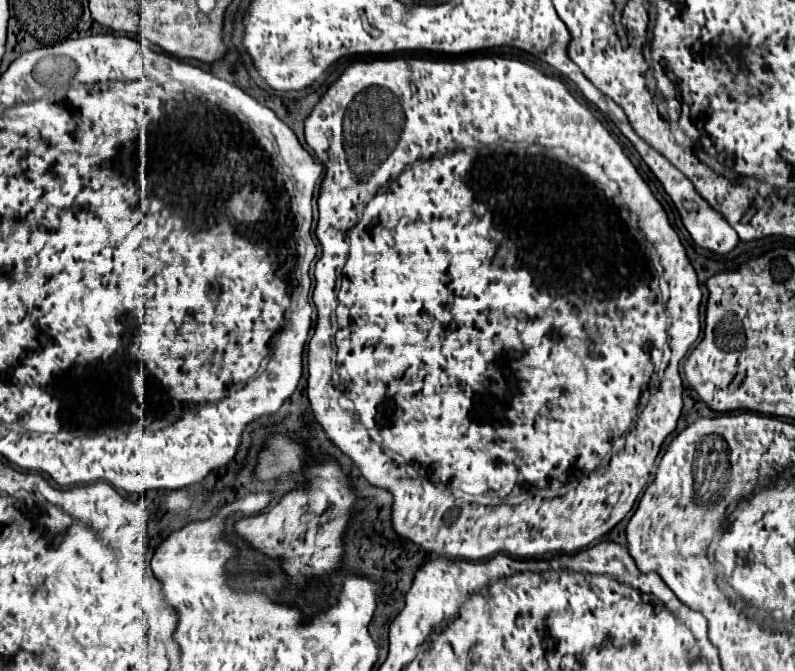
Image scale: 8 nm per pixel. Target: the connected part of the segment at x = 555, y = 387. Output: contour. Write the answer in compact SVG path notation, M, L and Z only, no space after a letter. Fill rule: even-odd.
M497 55L472 56L467 57L465 61L407 57L390 59L377 58L371 61L371 63L357 61L357 63L353 63L353 65L349 65L349 67L345 69L345 73L325 91L325 95L321 97L321 101L313 107L311 115L305 119L305 139L307 139L307 145L315 151L315 155L319 157L319 161L321 161L323 167L325 167L325 177L323 177L323 183L321 183L321 187L319 187L319 197L317 197L317 205L319 205L319 223L317 223L317 231L315 231L315 233L317 233L317 239L319 239L319 243L321 243L323 255L321 255L321 259L319 259L317 265L315 265L313 301L315 301L315 305L317 305L317 325L315 325L315 333L313 333L313 337L311 337L307 346L309 372L307 379L307 396L312 410L315 411L315 417L317 417L317 421L321 423L323 431L327 433L327 437L329 437L345 455L349 455L349 457L353 459L353 463L359 467L359 471L365 475L365 479L369 479L369 483L373 483L373 485L377 485L377 487L383 487L383 489L389 489L389 491L393 493L393 527L395 527L395 531L397 531L401 537L411 539L413 543L421 545L425 551L431 551L431 553L435 553L435 555L441 555L441 557L457 557L457 559L473 559L473 561L477 561L477 559L487 559L487 557L493 557L493 555L497 555L497 553L507 553L507 555L523 557L523 559L543 557L543 555L547 555L547 553L575 553L575 551L581 551L583 547L591 545L593 541L597 541L597 539L603 537L605 533L609 533L609 531L631 511L635 499L637 499L639 493L645 489L645 485L647 485L650 480L651 473L655 472L655 460L661 451L661 445L663 445L665 437L673 433L673 429L677 427L677 419L679 419L681 409L683 409L683 399L681 399L681 395L683 395L683 383L681 383L681 377L679 377L679 361L685 357L685 353L687 353L687 349L691 347L691 343L699 337L699 303L701 303L701 289L699 289L699 283L697 283L697 273L695 273L695 269L693 269L693 265L691 265L691 261L689 261L689 257L687 257L685 247L681 245L677 233L675 233L673 227L669 225L669 219L667 213L665 213L665 209L663 209L661 203L653 197L649 185L641 179L641 175L627 155L623 153L623 149L621 149L621 145L618 141L606 129L602 122L594 116L586 104L578 102L570 91L567 91L565 83L560 79L543 75L541 71L537 71L532 65L520 60L503 58ZM577 115L585 115L587 119L577 121ZM343 121L345 121L345 127L349 129L347 133L343 133ZM345 135L363 135L363 137L369 137L367 141L363 139L363 143L369 143L369 145L353 145L353 153L351 153L351 155L353 155L353 161L349 161L351 155L345 153L345 147L343 147L343 137L345 137ZM525 209L527 209L527 211L529 211L529 209L535 209L535 213L541 215L541 227L529 227L529 219L525 219L525 227L523 227L523 231L517 235L517 225L521 225L521 215L525 215ZM491 215L493 215L493 227L466 227L471 223L471 219L491 219ZM533 231L537 231L537 247L533 247ZM407 255L415 257L415 259L413 259L415 263L411 263L409 259L403 259L403 257L407 257ZM654 259L659 259L661 265L663 265L663 269L665 269L665 279L667 279L669 291L671 291L669 301L667 301L667 309L669 309L669 313L671 313L671 327L669 327L668 331L667 313L665 313L665 307L663 307L663 301L661 301L659 283L657 283L659 277L657 277L657 273L655 273L655 269L653 269L653 265L651 265L651 260ZM561 291L569 291L569 299L585 299L585 303L581 303L581 307L577 307L577 303L569 303L569 299L561 299ZM333 311L335 311L337 323L339 323L337 335L335 335L335 327L333 327ZM667 342L671 345L671 361L669 361L669 365L667 365L667 369L665 369L665 375L663 375L663 381L661 381L661 385L659 385L659 391L649 397L649 403L647 403L645 409L640 412L641 415L638 415L637 423L634 424L633 429L623 435L623 433L629 429L629 425L633 423L633 419L637 417L637 409L641 407L641 399L643 399L643 395L647 393L647 389L649 389L649 385L651 385L653 373L655 373L657 367L661 365L663 347L665 347L665 343ZM369 427L373 427L373 429L381 435L383 445L385 445L387 449L391 449L393 453L401 455L401 457L407 461L407 465L399 465L391 455L387 455L387 453L379 447L379 443L375 443L375 441L371 439ZM621 435L623 435L624 438L627 436L625 447L623 447L621 451L615 451L615 453L613 453L615 441L617 441ZM533 489L539 489L539 491L535 491L535 493L541 493L543 497L527 497L527 499L521 501L519 505L517 505L517 503L515 503L515 505L505 505L505 503L503 503L503 501L509 499L509 497L513 497L513 501L515 501L517 497L521 497L523 493L533 491Z

